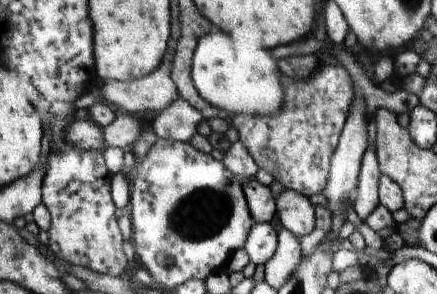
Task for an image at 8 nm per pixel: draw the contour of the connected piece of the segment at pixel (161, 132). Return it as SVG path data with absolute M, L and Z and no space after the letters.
M178 96L172 105L166 107L166 111L156 117L151 130L159 139L191 142L202 121L207 121L204 115Z

